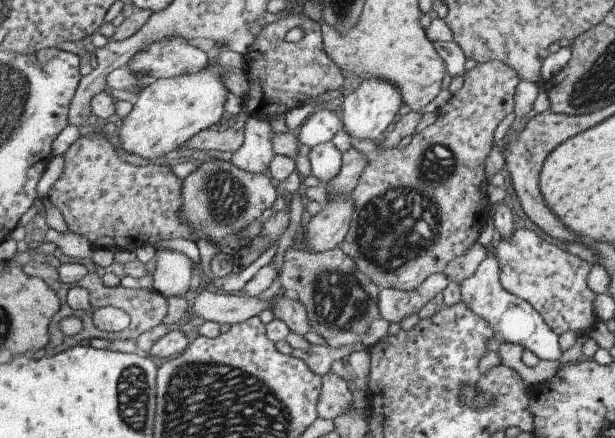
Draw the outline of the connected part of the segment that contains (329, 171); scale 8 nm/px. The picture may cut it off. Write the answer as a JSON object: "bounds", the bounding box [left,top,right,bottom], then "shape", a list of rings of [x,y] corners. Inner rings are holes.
{"bounds":[307,140,341,187],"shape":[[[330,140],[311,147],[307,157],[312,168],[312,175],[320,179],[322,186],[327,187],[329,181],[340,169],[341,152]]]}

